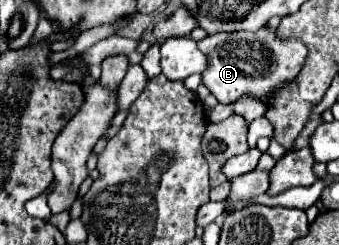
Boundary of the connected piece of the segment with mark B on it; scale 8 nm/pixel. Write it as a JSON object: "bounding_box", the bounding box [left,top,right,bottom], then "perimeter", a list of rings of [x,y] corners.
{"bounding_box":[198,23,308,105],"perimeter":[[[268,23],[256,31],[240,33],[216,33],[198,41],[198,49],[208,57],[208,69],[202,75],[202,83],[220,103],[238,101],[244,95],[258,97],[266,105],[272,105],[272,97],[290,81],[294,81],[306,61],[308,49],[300,39],[278,37],[276,29],[270,29]]]}

